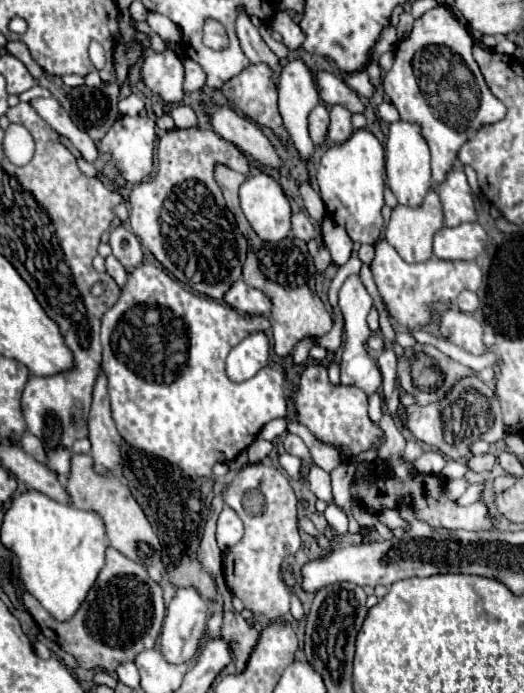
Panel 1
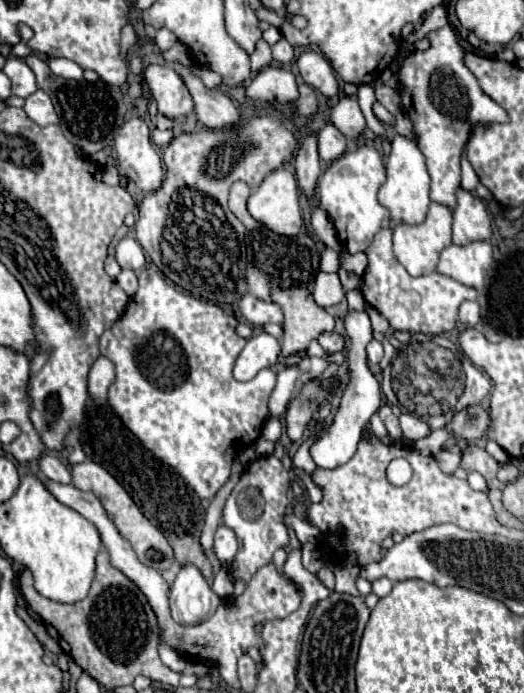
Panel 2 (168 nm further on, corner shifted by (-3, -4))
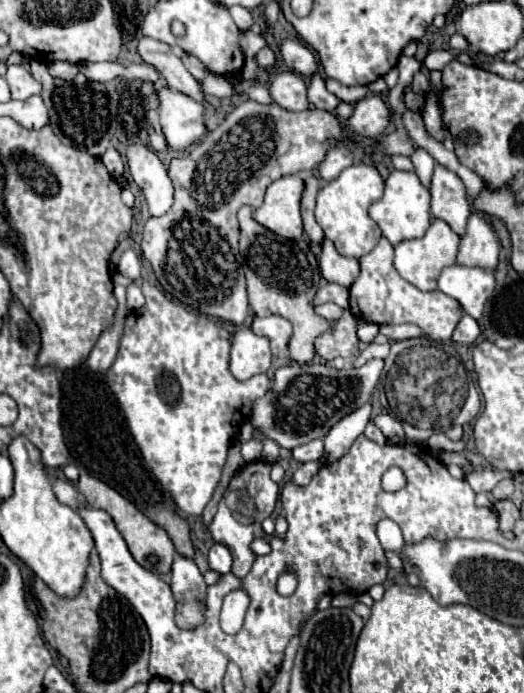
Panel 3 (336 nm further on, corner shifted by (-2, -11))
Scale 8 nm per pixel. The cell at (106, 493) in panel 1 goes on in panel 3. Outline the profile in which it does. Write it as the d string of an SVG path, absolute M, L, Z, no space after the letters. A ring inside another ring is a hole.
M84 473L80 475L78 483L76 483L78 491L86 497L86 503L90 507L98 507L98 509L104 509L116 523L118 531L122 533L124 541L128 543L128 549L132 553L132 557L148 571L152 573L170 573L170 567L172 567L172 561L174 561L174 545L170 541L170 537L166 535L166 531L162 527L156 527L146 515L142 515L128 499L124 499L120 493L116 493L112 487L108 487L106 483L102 483L100 479Z

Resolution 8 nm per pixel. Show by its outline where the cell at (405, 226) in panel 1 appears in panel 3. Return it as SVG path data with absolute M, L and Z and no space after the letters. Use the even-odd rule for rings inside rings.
M436 219L424 237L420 239L410 239L410 241L402 241L394 247L394 267L396 271L408 281L412 283L414 287L418 287L420 291L432 291L436 289L436 279L438 279L438 273L456 263L456 251L458 251L458 243L460 243L460 237L450 229L450 225L442 219Z

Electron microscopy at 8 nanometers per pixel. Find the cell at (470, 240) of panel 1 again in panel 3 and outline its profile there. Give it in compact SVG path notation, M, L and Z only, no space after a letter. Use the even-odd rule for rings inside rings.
M450 265L440 271L438 289L454 297L464 313L480 319L488 295L494 291L494 273L486 267L464 267Z

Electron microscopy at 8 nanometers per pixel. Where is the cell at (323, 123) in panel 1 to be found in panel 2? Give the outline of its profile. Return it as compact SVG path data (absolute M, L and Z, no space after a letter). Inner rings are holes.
M327 124L321 132L319 132L319 156L325 162L333 162L339 156L343 156L343 152L347 150L347 140L345 136L333 126Z

